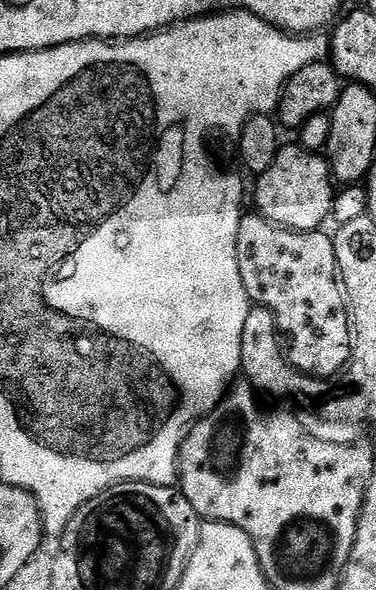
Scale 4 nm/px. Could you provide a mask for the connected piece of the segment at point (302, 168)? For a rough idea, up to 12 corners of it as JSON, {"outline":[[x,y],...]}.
{"outline":[[286,144],[256,178],[256,212],[320,230],[335,178],[324,156]]}

